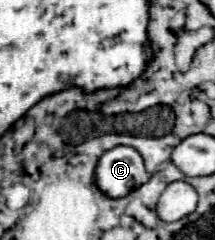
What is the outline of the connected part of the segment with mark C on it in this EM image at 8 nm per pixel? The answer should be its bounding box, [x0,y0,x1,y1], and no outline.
[96,146,148,198]

